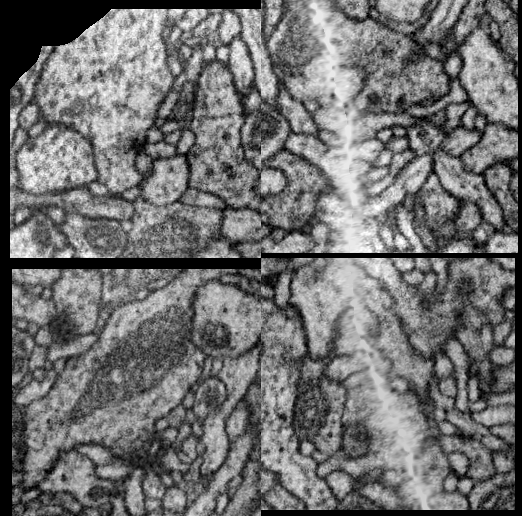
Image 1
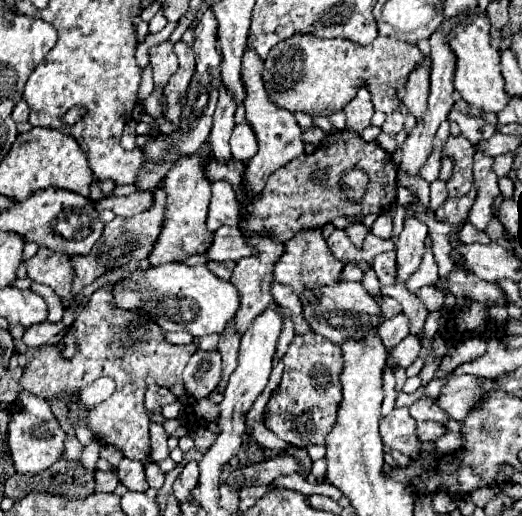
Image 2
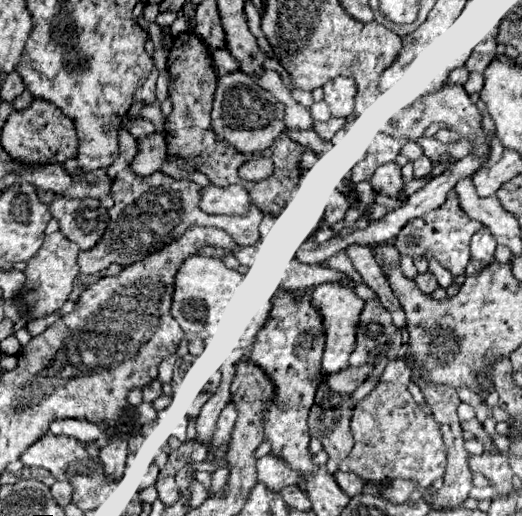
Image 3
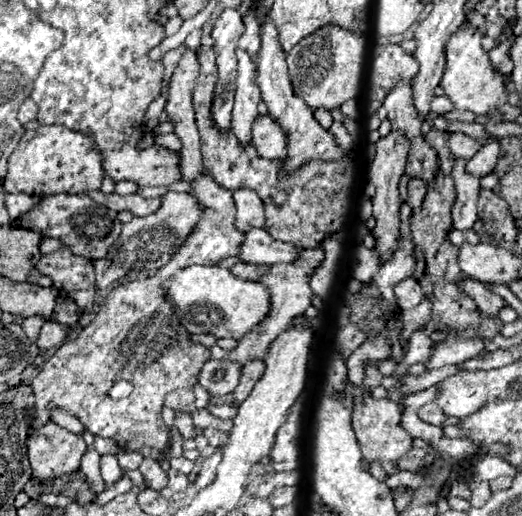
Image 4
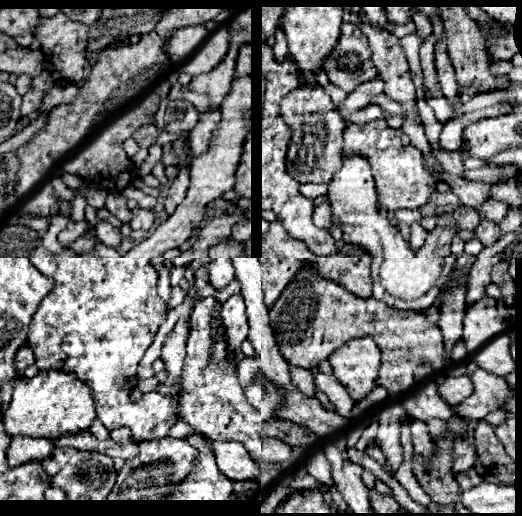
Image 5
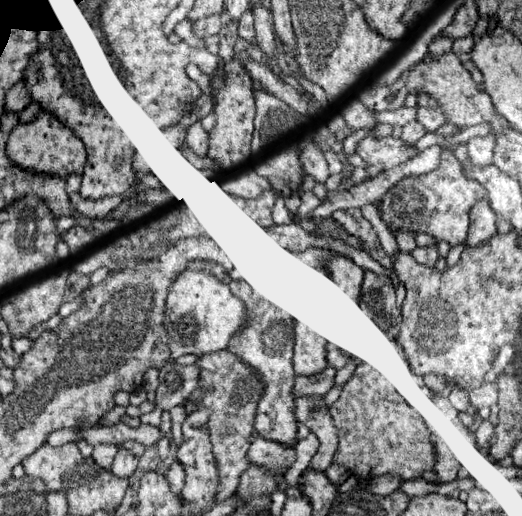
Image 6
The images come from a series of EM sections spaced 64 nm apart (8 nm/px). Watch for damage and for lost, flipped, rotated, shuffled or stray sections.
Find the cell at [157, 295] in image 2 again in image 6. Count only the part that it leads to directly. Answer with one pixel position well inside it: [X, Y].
[202, 315]

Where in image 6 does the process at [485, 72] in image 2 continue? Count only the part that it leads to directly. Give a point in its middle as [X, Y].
[520, 96]

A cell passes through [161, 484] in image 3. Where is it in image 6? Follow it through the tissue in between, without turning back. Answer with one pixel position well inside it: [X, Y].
[155, 496]

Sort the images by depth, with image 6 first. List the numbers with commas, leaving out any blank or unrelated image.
6, 3, 1, 5, 4, 2

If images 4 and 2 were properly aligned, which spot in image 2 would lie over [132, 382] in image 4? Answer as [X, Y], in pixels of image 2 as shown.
[116, 380]

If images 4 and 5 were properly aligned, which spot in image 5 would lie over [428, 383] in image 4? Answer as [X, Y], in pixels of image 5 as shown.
[439, 126]

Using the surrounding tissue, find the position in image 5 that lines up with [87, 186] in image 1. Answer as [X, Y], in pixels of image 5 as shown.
[82, 423]

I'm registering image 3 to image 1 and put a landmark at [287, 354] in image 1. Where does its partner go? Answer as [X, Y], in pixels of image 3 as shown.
[301, 360]

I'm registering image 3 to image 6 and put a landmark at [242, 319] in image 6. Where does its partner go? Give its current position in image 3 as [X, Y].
[276, 319]

